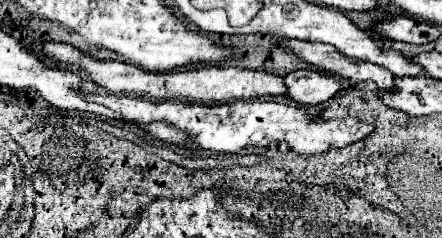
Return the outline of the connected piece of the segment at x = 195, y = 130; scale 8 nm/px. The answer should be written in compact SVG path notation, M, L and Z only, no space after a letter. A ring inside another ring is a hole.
M82 94L82 98L90 102L100 102L106 108L120 114L124 122L138 122L138 124L152 124L158 120L166 120L168 124L174 124L174 128L182 128L190 140L194 140L194 146L200 150L212 150L220 154L236 154L246 146L270 146L272 142L286 142L294 152L298 154L318 154L326 152L332 146L342 148L348 146L366 134L372 132L372 124L358 122L354 118L342 118L342 120L312 120L304 110L276 104L276 102L260 102L260 100L248 100L248 102L226 102L226 104L192 104L192 102L180 102L180 100L164 100L164 102L152 102L144 98L134 96L96 96L96 94Z

